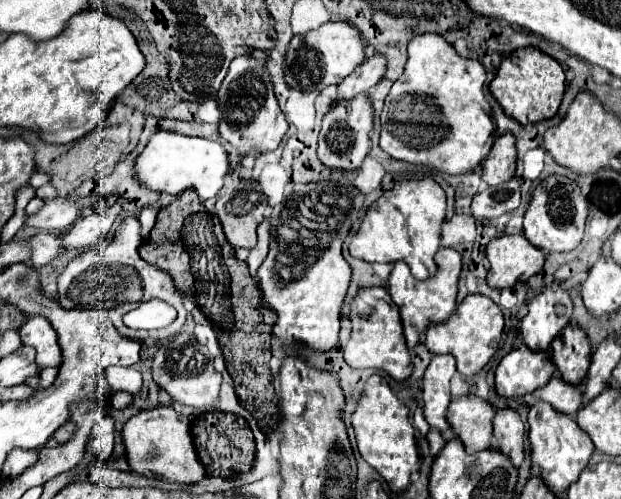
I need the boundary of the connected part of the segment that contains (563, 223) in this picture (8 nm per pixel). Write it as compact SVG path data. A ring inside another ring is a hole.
M553 183L551 189L549 185L545 187L539 185L533 191L533 199L525 213L523 235L533 245L545 251L573 251L583 239L583 229L585 229L585 219L587 219L587 201L579 189L573 189L569 193L561 193L561 191L563 191L563 185L559 183ZM563 213L567 213L565 219L563 219Z

